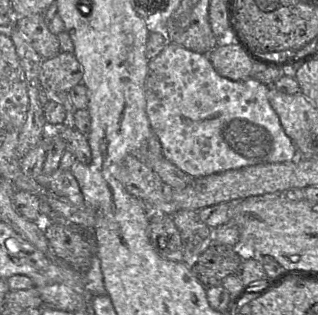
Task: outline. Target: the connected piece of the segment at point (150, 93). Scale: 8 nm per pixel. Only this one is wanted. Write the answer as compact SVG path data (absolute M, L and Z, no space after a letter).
M169 43L158 56L149 60L144 88L146 96L146 113L152 131L160 141L164 158L192 178L200 178L211 174L265 163L284 163L298 157L295 143L286 135L277 113L269 102L269 87L252 78L243 81L232 81L220 76L213 68L208 55L197 54L182 46Z

